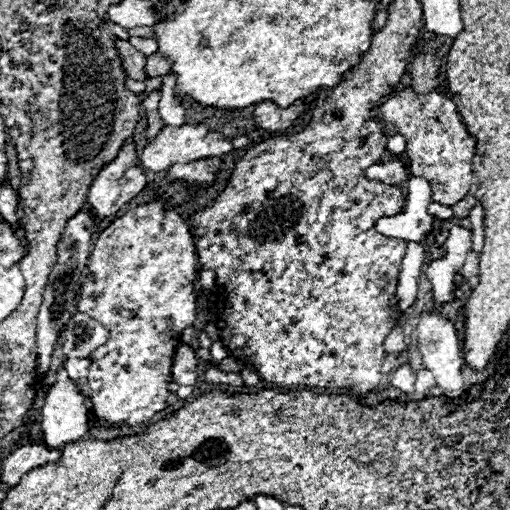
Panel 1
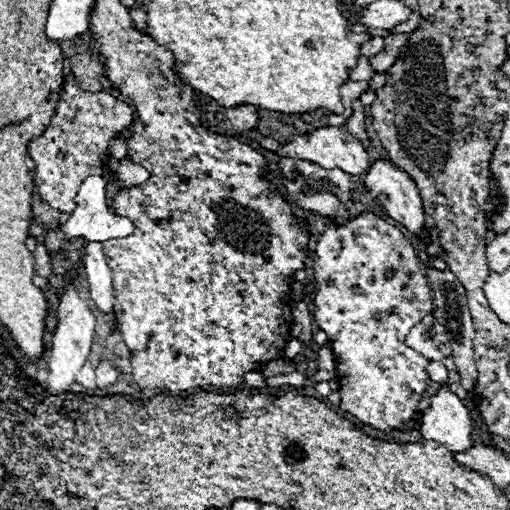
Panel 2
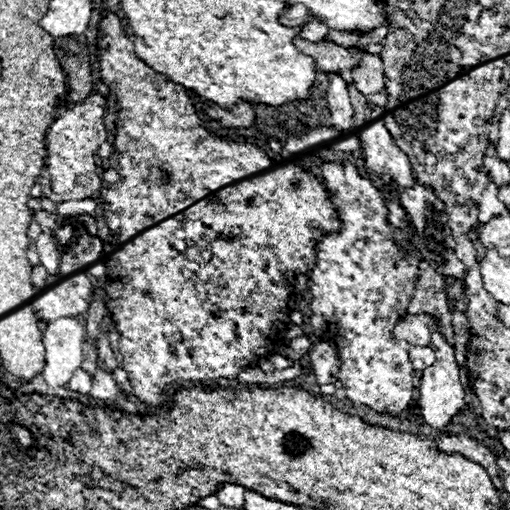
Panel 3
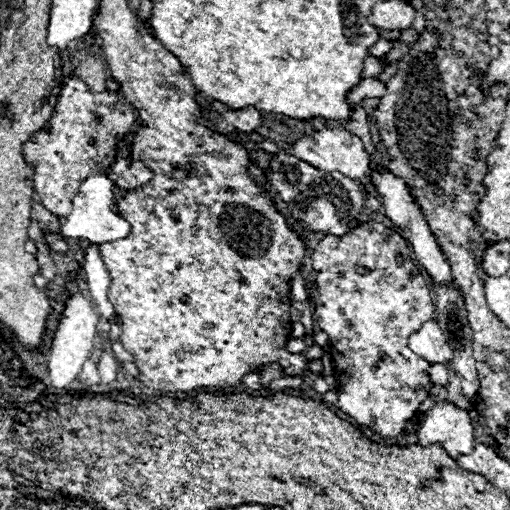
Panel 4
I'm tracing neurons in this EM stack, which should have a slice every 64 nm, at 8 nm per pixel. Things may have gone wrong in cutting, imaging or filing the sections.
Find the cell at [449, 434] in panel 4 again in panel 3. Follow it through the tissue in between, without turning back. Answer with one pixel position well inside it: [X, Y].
[441, 395]

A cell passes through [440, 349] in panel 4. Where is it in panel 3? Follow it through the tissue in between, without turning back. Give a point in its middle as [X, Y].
[414, 329]

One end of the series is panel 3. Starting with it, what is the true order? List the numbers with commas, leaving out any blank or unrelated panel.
3, 1, 2, 4

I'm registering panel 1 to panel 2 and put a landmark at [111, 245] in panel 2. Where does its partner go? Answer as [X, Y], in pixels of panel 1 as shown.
[398, 245]

